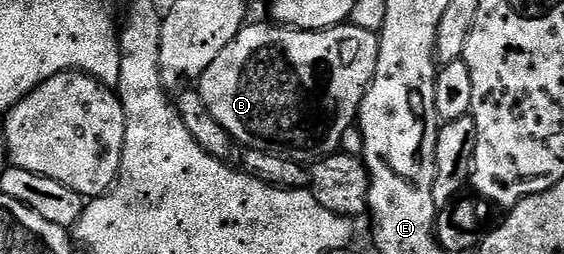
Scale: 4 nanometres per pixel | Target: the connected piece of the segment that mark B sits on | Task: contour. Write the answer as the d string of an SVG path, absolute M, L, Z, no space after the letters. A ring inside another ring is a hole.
M268 21L261 22L258 26L246 24L241 27L239 36L211 60L211 64L205 69L196 83L195 89L201 95L203 104L207 104L211 116L219 120L219 124L225 131L233 137L234 143L245 150L262 150L268 154L278 154L281 158L290 158L302 164L312 164L329 154L336 154L340 151L340 140L343 132L358 121L361 112L361 101L375 76L377 67L377 57L379 56L378 35L367 32L363 28L355 28L351 24L334 24L327 30L299 30L291 26L280 24L270 24Z

